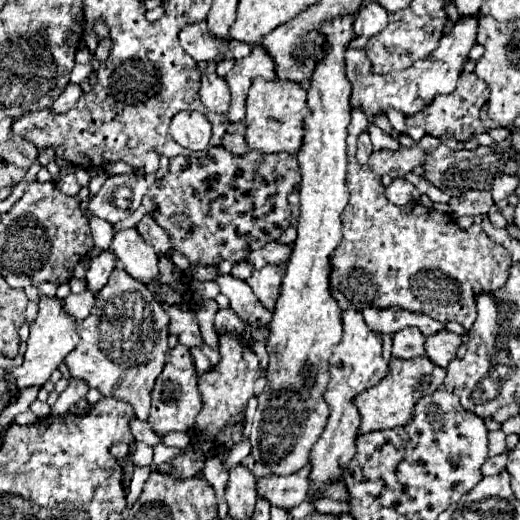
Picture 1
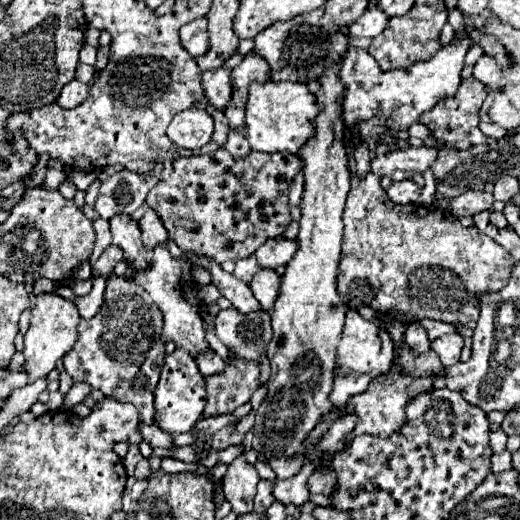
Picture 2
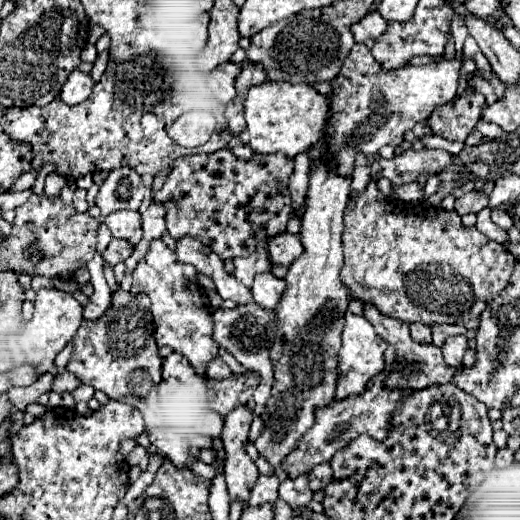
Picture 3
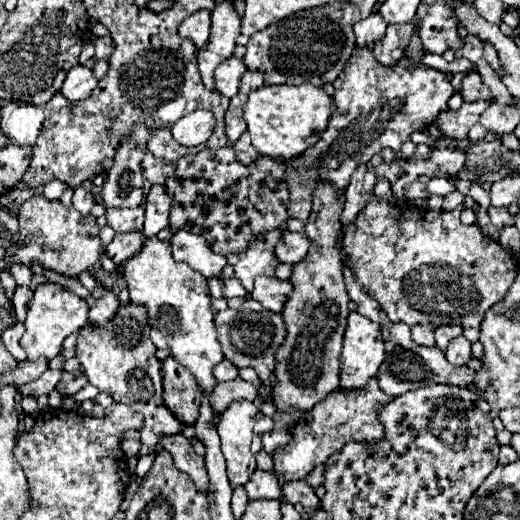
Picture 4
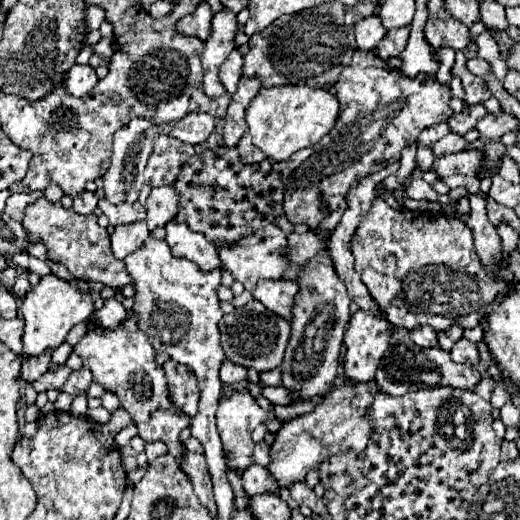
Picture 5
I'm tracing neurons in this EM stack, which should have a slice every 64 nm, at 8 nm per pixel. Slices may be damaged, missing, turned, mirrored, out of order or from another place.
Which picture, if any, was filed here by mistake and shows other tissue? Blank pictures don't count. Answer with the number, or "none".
none

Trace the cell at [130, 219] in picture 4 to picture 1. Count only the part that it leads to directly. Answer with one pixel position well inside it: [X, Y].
[140, 260]

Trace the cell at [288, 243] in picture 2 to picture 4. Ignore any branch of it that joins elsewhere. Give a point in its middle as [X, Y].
[293, 248]

